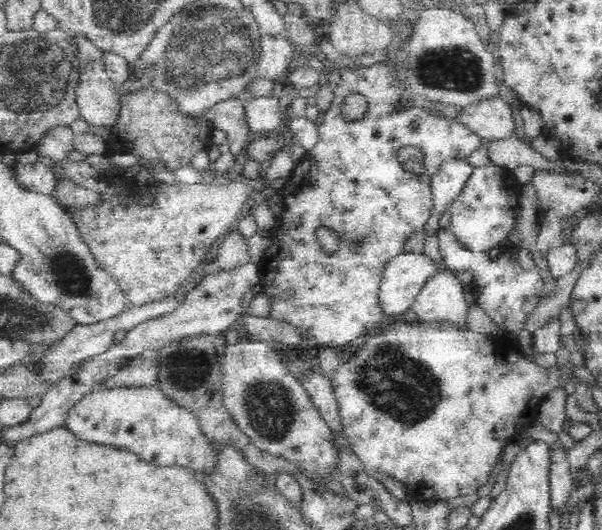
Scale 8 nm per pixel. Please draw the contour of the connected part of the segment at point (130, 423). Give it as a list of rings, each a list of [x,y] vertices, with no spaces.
[[[155,385],[96,388],[70,409],[65,426],[83,441],[115,445],[161,467],[179,465],[199,472],[212,466],[211,440],[201,431],[198,417]]]

